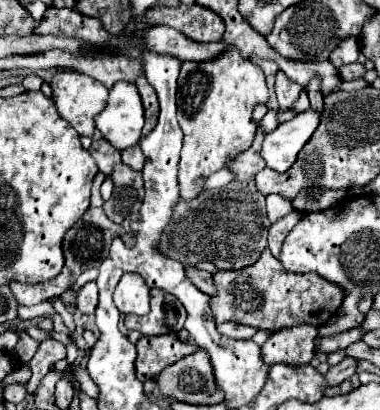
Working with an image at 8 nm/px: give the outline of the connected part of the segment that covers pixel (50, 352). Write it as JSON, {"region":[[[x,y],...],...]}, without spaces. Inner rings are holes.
{"region":[[[43,340],[35,352],[35,356],[27,362],[27,366],[31,368],[31,378],[27,382],[27,394],[33,394],[33,390],[37,388],[37,382],[41,382],[41,378],[49,372],[49,368],[65,358],[65,348],[61,342],[55,340]]]}

